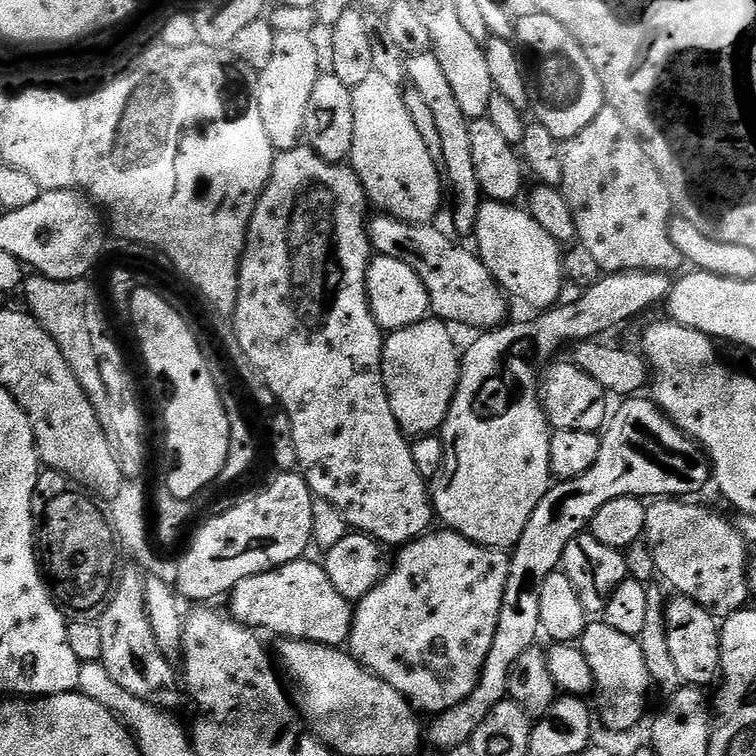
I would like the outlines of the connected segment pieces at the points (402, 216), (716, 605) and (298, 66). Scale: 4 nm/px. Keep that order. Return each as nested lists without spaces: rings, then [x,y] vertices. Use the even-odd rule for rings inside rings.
[[[373,82],[363,89],[359,89],[352,97],[354,102],[354,146],[350,157],[350,167],[356,173],[360,180],[360,185],[364,187],[364,193],[368,195],[369,205],[377,213],[385,216],[391,216],[395,220],[403,221],[407,225],[428,226],[433,223],[432,220],[440,212],[440,180],[442,184],[442,172],[438,165],[434,162],[434,158],[430,158],[430,150],[426,150],[426,142],[422,142],[422,134],[418,134],[418,129],[414,126],[414,121],[410,118],[410,110],[406,110],[406,102],[404,101],[404,92],[399,88]]]
[[[660,498],[649,503],[644,527],[646,543],[650,554],[654,554],[654,566],[659,579],[661,581],[664,579],[673,588],[673,593],[685,596],[687,600],[693,600],[712,616],[727,618],[749,603],[750,549],[731,519],[727,520],[720,512],[711,512],[700,504],[692,503],[696,502],[685,502],[680,498]]]
[[[276,33],[270,63],[254,80],[258,110],[262,110],[262,126],[266,126],[266,135],[280,154],[295,153],[299,149],[296,147],[305,139],[304,127],[310,110],[310,98],[314,95],[314,86],[318,86],[322,79],[320,52],[312,39],[309,34]]]

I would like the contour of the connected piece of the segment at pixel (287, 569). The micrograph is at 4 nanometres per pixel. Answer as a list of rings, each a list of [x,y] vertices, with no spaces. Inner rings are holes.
[[[308,558],[295,560],[272,572],[263,572],[260,576],[251,576],[243,580],[237,588],[232,589],[231,600],[231,619],[245,628],[259,630],[261,633],[269,632],[270,635],[280,636],[279,638],[284,640],[305,640],[311,644],[325,644],[328,648],[340,648],[349,643],[353,605],[346,598],[342,598],[338,590],[334,590],[334,582],[330,582],[326,570],[319,563],[311,564]]]

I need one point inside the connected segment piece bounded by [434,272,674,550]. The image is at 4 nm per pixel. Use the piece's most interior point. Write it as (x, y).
(496, 437)

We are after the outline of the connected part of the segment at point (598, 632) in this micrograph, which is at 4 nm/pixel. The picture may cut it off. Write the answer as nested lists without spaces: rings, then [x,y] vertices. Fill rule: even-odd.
[[[592,622],[580,637],[578,646],[586,654],[586,662],[590,662],[590,670],[594,674],[594,708],[599,723],[601,720],[612,732],[630,731],[648,708],[648,684],[653,683],[646,658],[642,658],[639,639],[630,634],[621,634],[609,624]]]

